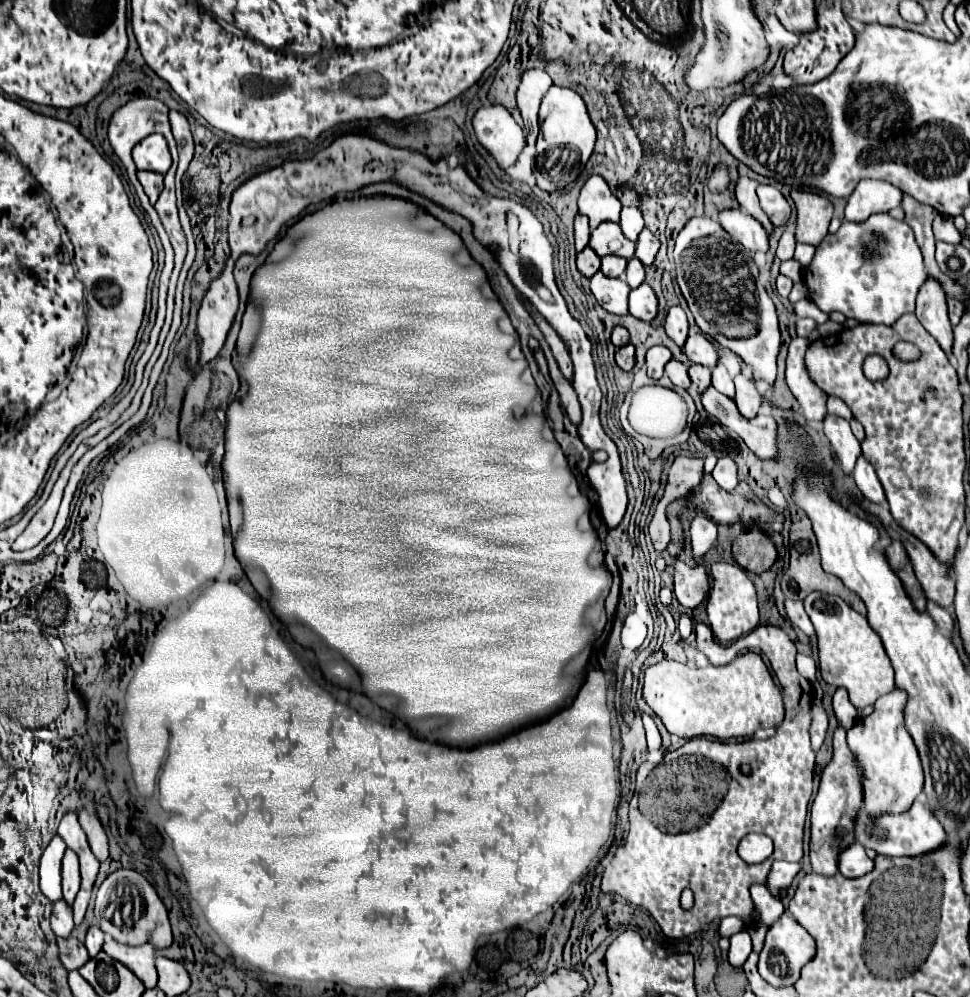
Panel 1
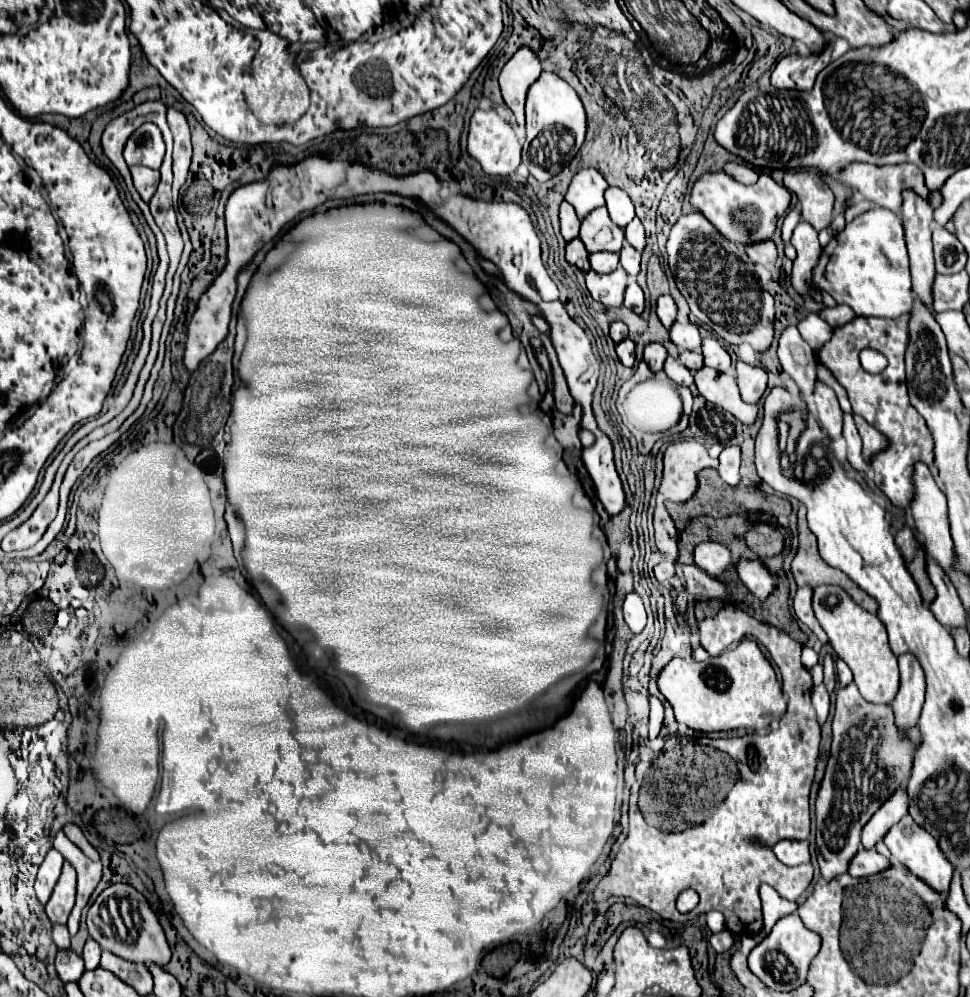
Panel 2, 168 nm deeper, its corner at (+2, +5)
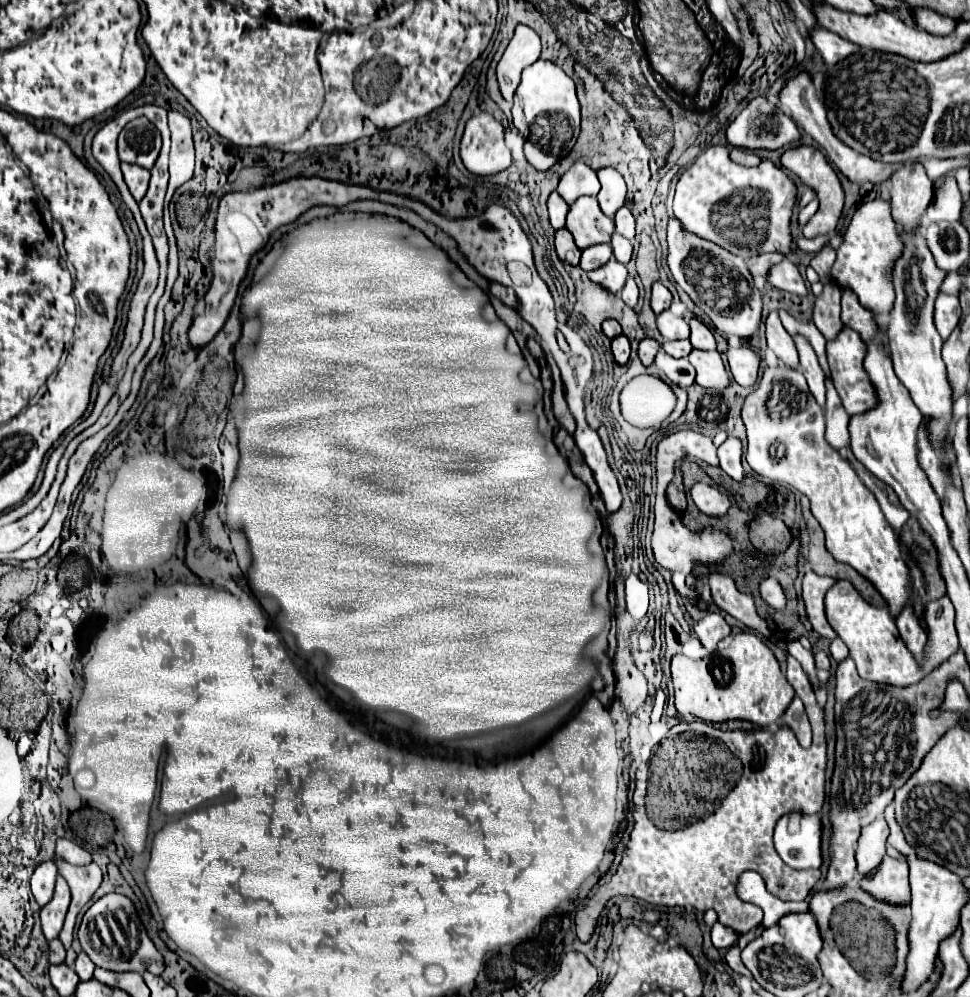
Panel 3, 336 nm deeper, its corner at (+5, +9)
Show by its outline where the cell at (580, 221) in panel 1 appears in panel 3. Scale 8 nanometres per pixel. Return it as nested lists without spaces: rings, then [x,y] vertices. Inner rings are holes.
[[[554,191],[548,197],[548,213],[550,213],[550,223],[554,229],[566,227],[566,215],[568,215],[568,203]]]

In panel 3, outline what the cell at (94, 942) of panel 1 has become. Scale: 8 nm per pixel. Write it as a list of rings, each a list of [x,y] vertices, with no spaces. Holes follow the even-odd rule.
[[[82,951],[78,957],[76,957],[76,973],[82,981],[90,979],[92,977],[92,971],[94,971],[94,963],[90,963],[90,957]]]

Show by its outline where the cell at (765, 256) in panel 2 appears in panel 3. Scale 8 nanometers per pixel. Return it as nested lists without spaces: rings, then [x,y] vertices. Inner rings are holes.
[[[782,261],[778,265],[774,265],[768,275],[766,275],[768,283],[782,289],[782,291],[788,291],[788,293],[794,293],[794,295],[806,295],[808,289],[804,285],[804,279],[800,277],[798,269],[790,263],[790,261]]]

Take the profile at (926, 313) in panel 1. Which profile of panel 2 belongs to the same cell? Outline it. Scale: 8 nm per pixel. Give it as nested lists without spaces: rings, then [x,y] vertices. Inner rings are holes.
[[[905,189],[903,193],[903,205],[901,205],[901,221],[905,229],[905,243],[911,259],[911,277],[913,277],[913,291],[915,295],[929,303],[931,307],[931,287],[935,277],[935,261],[933,261],[933,247],[931,247],[931,223],[933,223],[933,207],[927,199],[919,197],[915,191]]]

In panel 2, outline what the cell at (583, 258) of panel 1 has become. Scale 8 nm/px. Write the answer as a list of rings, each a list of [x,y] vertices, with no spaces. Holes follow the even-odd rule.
[[[575,237],[573,241],[567,243],[567,247],[565,247],[565,259],[567,259],[567,263],[575,265],[583,273],[589,271],[589,253],[585,251],[585,245],[581,243],[581,239]]]

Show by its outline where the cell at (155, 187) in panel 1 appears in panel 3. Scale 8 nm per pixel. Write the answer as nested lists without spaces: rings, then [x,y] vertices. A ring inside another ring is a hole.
[[[122,163],[122,173],[124,173],[124,181],[126,181],[130,193],[134,195],[134,199],[142,201],[142,197],[148,191],[150,171],[144,169],[144,167],[134,167],[130,163]]]

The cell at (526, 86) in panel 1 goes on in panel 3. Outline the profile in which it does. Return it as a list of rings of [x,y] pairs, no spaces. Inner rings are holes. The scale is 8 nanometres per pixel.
[[[518,25],[496,69],[502,97],[508,103],[512,103],[512,97],[516,93],[516,87],[520,83],[520,73],[528,65],[536,63],[538,57],[540,57],[540,37],[530,27]]]

